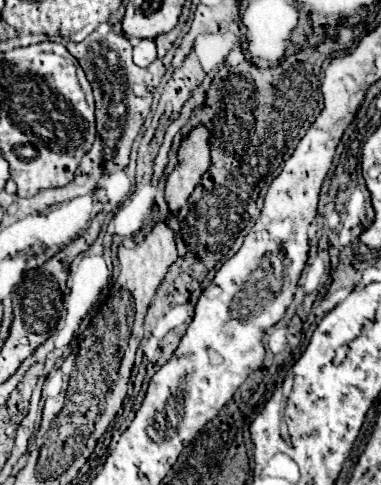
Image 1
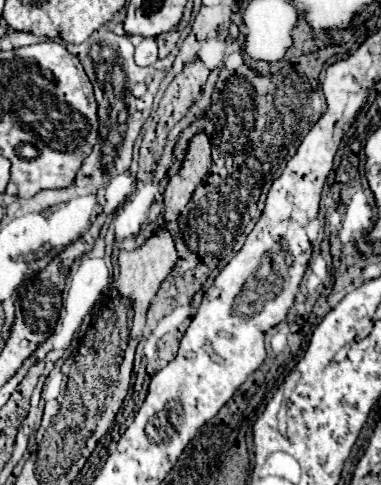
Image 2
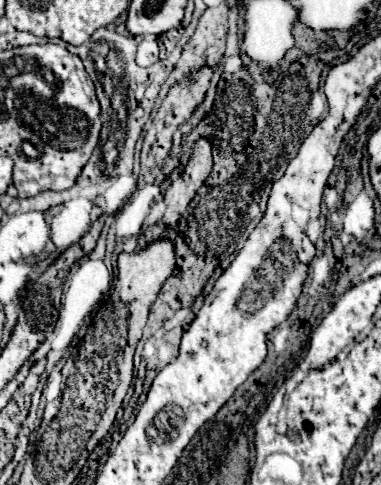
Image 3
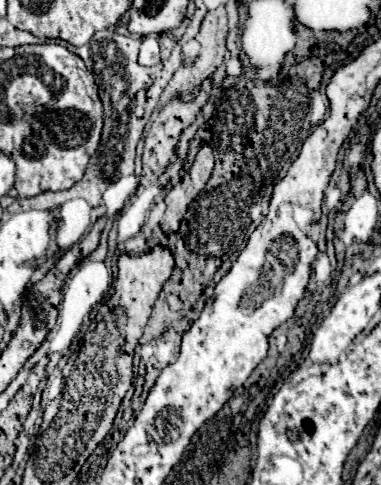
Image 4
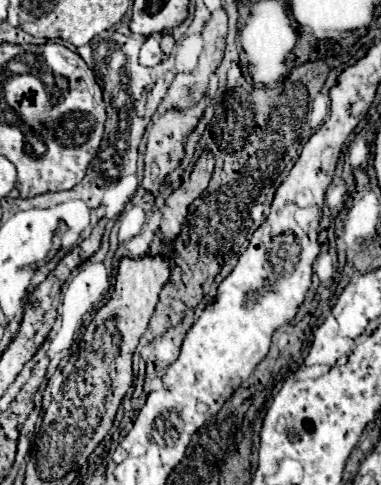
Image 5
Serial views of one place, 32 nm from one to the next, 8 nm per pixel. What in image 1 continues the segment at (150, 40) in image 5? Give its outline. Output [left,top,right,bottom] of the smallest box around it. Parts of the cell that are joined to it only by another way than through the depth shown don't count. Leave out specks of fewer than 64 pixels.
[134,40,156,68]

